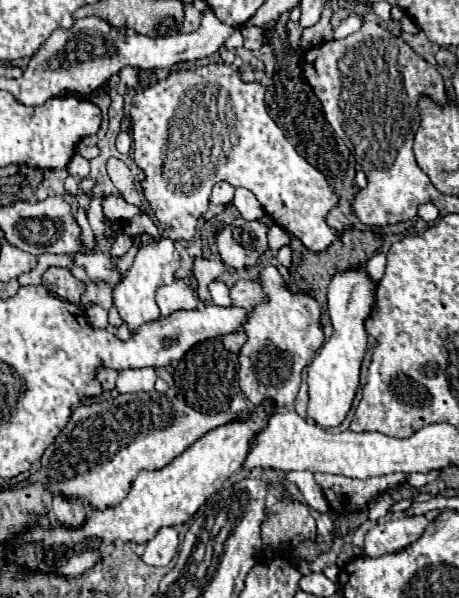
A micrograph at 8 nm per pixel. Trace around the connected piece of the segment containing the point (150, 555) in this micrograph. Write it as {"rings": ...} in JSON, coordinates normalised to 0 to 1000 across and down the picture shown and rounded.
{"rings":[[[355,881],[342,888],[342,895],[316,911],[316,925],[312,925],[312,938],[320,945],[338,945],[338,948],[359,948],[368,945],[368,938],[381,931],[386,925],[386,888],[377,881]]]}

